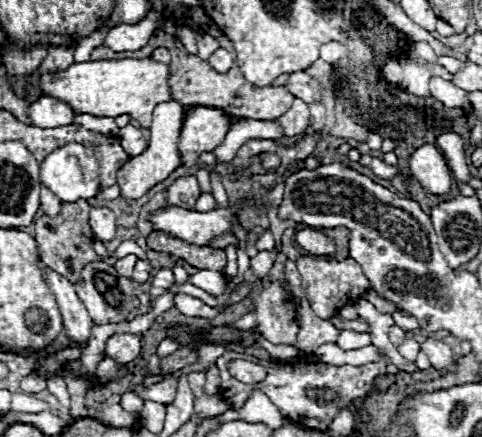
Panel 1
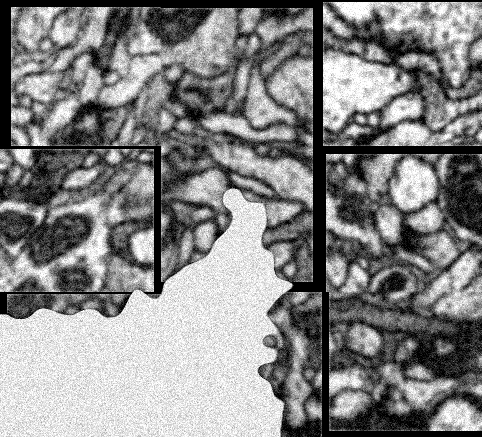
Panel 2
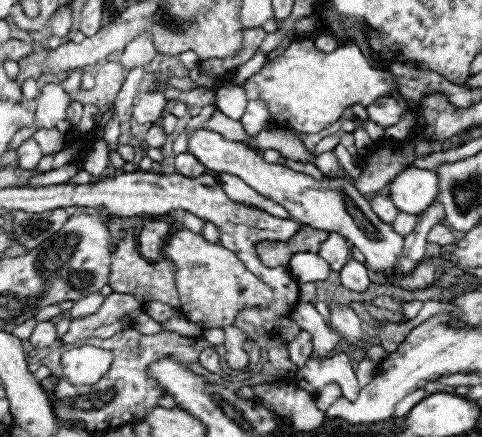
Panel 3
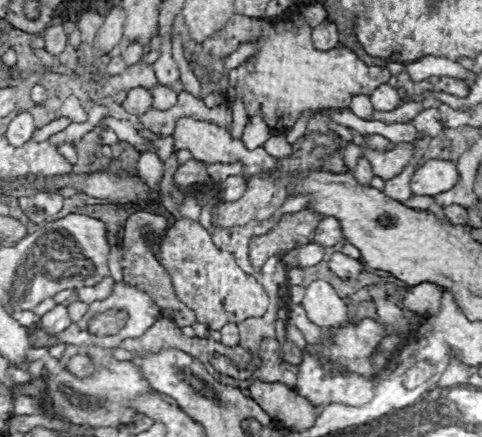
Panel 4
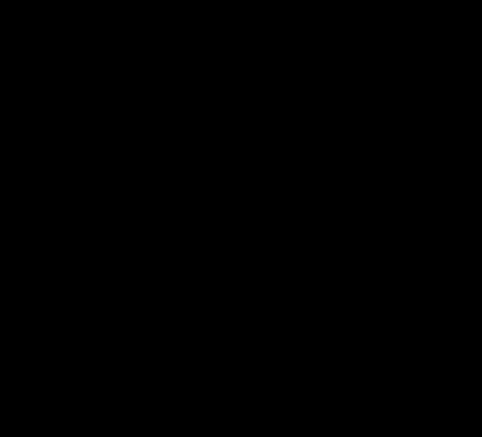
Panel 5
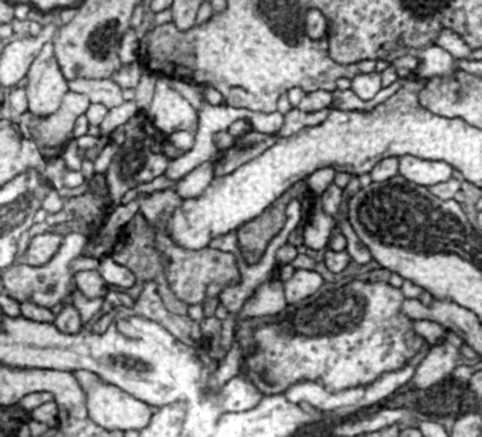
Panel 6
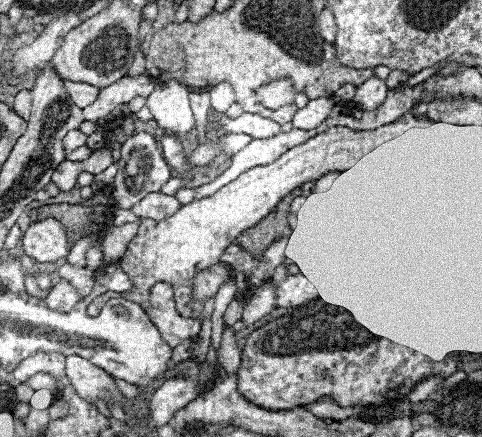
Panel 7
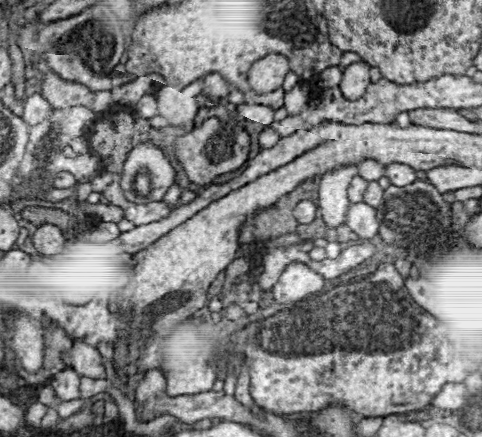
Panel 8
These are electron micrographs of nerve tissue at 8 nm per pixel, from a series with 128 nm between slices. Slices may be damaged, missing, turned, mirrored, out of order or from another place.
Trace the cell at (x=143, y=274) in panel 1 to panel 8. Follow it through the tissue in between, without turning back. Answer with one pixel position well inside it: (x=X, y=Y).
(x=359, y=185)

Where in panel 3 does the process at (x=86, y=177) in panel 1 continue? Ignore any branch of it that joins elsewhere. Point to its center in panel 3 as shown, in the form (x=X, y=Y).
(x=414, y=191)

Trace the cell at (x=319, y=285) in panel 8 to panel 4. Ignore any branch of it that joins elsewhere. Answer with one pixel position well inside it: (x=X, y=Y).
(x=324, y=307)

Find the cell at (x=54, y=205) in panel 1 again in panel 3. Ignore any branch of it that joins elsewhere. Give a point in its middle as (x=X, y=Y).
(x=405, y=223)

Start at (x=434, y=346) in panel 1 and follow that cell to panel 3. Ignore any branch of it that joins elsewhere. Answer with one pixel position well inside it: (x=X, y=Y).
(x=45, y=334)

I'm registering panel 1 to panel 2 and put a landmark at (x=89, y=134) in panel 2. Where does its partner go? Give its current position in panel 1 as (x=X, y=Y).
(x=401, y=123)

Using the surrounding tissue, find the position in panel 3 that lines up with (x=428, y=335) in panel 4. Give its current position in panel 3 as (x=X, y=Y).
(x=413, y=343)

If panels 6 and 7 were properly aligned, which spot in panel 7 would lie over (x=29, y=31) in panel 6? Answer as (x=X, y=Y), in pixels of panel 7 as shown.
(x=37, y=42)

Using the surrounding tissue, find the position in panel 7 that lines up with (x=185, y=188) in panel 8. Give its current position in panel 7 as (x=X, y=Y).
(x=174, y=181)

